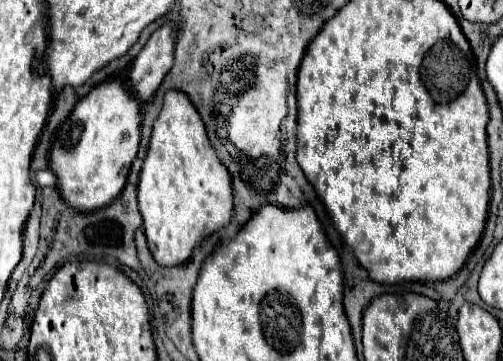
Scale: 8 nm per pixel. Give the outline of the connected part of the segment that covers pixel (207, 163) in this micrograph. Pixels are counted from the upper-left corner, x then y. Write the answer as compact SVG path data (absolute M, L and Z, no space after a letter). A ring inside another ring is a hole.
M169 90L165 94L141 168L137 200L147 244L159 266L185 264L209 234L225 228L231 220L231 176L211 148L199 112L183 92Z

